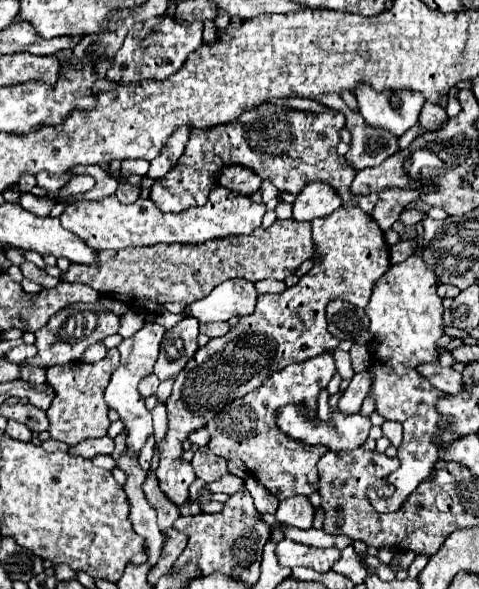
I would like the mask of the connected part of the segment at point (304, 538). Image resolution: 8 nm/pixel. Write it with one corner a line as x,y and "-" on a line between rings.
284,525
284,533
288,539
296,541
296,543
304,543
304,545
312,545
312,547
338,547
344,549
346,545
352,543
350,537
338,537
338,535
328,535
322,529
296,529
290,525

